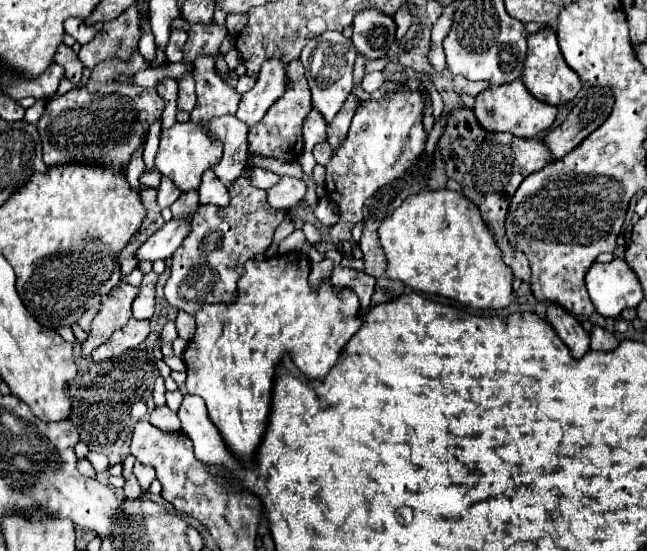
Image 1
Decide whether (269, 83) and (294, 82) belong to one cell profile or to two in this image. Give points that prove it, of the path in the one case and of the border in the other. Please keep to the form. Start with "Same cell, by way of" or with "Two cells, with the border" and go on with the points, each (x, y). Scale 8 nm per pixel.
Two cells, with the border (260, 122), (269, 110), (269, 107), (272, 107), (273, 103), (276, 103), (277, 99), (280, 99), (281, 95), (285, 92), (286, 66)

